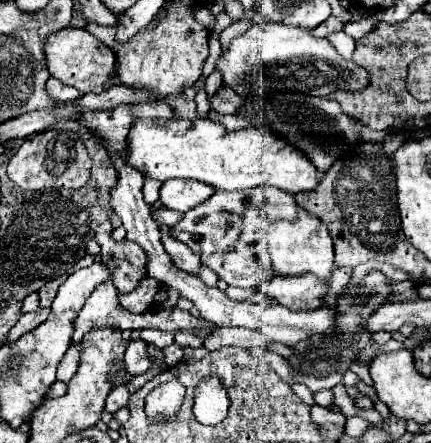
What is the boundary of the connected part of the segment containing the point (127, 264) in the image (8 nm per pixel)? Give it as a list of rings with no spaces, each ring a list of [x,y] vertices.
[[[106,220],[96,228],[94,238],[101,247],[102,262],[112,272],[112,282],[118,294],[128,294],[146,276],[146,254],[140,250],[140,246],[127,239],[112,240],[112,232],[114,228],[110,220]]]

